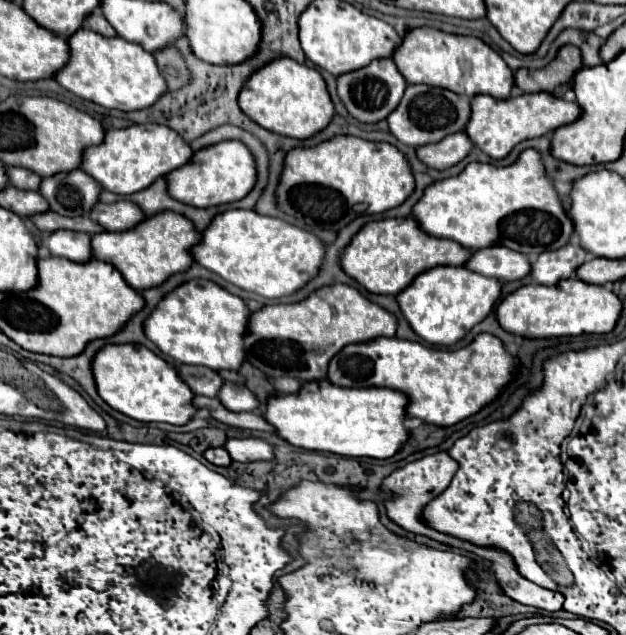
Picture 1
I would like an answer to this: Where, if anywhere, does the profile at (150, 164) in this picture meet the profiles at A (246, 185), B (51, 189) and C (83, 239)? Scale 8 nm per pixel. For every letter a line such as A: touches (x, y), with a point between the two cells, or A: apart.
A: touches (181, 166)
B: touches (93, 178)
C: apart

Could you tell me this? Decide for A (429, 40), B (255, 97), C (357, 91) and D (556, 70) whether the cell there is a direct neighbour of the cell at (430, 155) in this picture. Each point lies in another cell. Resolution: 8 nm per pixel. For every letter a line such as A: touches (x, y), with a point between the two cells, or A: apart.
A: apart
B: apart
C: apart
D: apart

